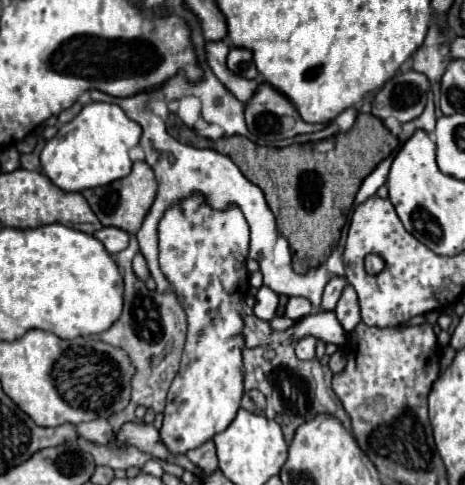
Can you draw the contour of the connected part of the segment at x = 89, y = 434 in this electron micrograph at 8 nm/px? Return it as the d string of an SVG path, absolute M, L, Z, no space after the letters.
M97 419L77 425L77 435L79 439L85 439L93 445L109 445L113 439L113 429L105 419Z

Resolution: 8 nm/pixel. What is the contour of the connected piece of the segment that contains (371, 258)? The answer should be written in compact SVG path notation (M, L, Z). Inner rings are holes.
M373 253L365 257L365 271L367 271L369 275L381 273L381 269L385 269L385 261L383 261L381 257L377 257L377 255L373 255Z

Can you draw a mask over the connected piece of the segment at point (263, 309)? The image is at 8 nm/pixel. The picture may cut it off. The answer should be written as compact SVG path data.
M261 287L257 293L257 303L253 307L255 315L263 321L273 321L279 309L279 295L273 293L269 287Z

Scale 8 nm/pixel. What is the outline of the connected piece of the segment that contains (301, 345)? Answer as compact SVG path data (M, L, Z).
M303 337L297 345L295 345L295 355L299 361L311 361L315 357L315 337Z

